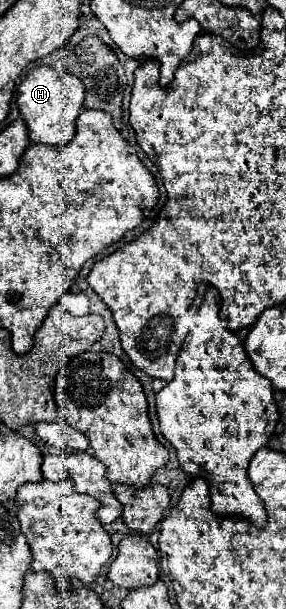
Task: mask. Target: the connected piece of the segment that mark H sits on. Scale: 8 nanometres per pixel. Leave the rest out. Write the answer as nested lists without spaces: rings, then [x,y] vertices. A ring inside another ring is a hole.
[[[32,66],[22,78],[16,94],[18,108],[30,132],[30,142],[64,146],[74,138],[76,118],[84,104],[84,84],[72,74],[58,72],[54,66]]]

